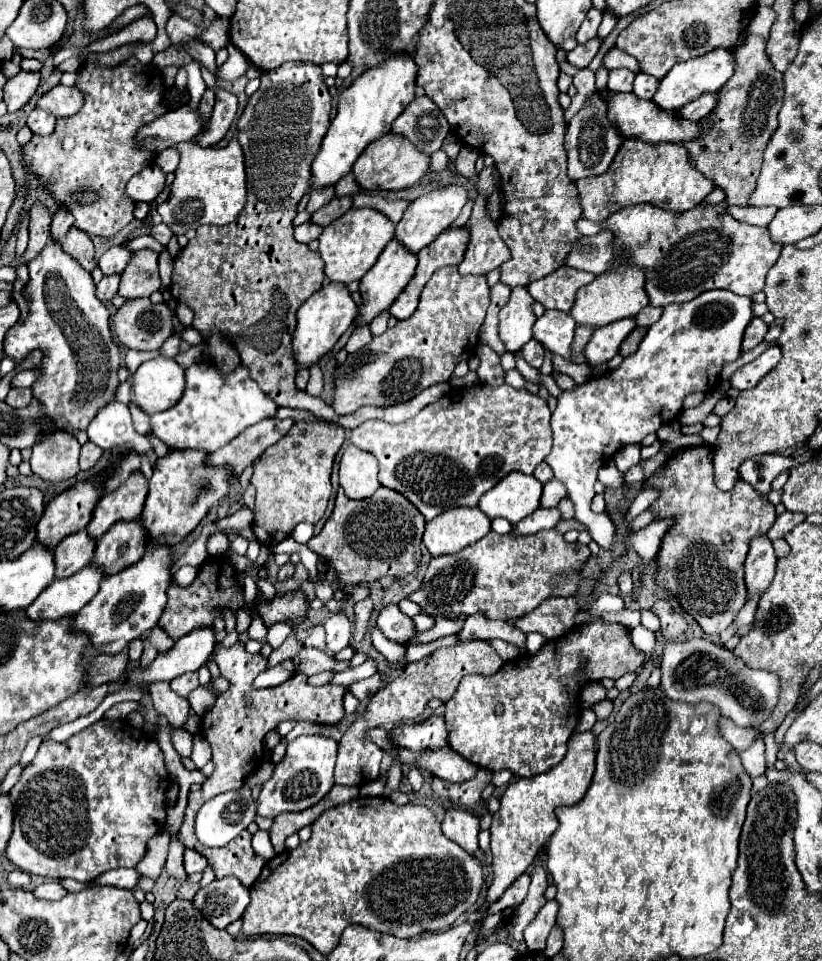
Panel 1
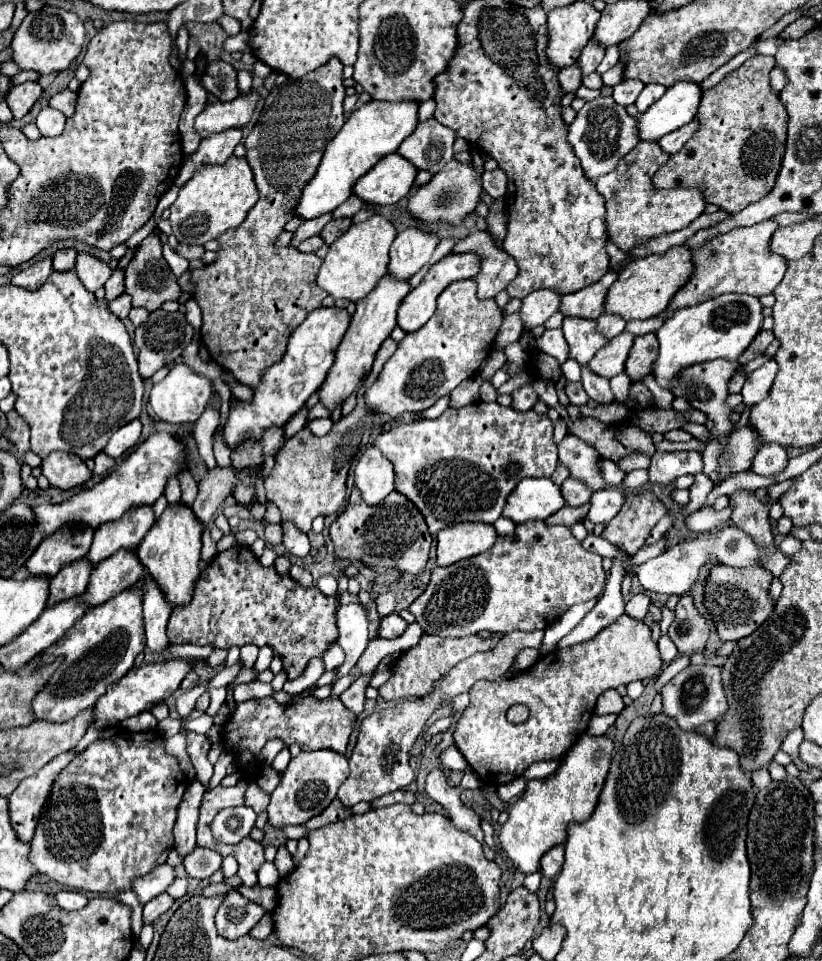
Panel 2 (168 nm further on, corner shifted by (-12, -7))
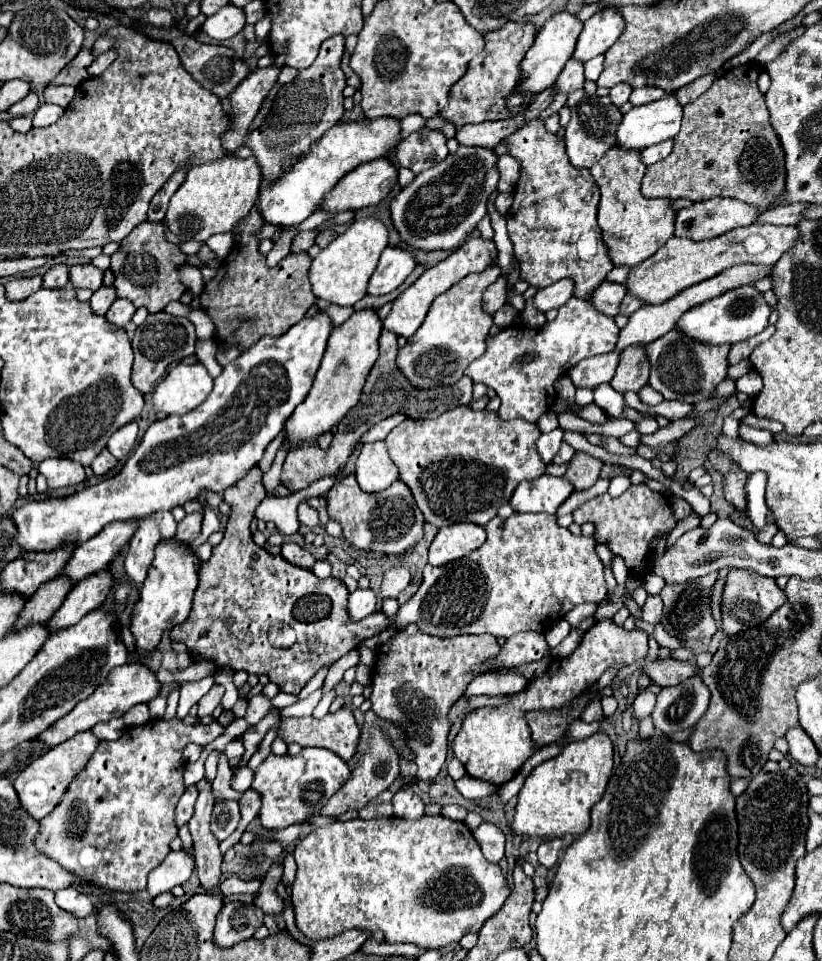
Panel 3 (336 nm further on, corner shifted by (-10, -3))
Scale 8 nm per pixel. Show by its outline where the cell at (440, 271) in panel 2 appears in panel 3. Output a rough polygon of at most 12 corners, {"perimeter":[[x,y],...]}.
{"perimeter":[[468,238],[392,304],[384,328],[410,338],[436,296],[498,258]]}

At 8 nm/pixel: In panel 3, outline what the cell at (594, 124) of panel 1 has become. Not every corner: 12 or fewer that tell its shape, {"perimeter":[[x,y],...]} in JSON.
{"perimeter":[[608,96],[570,108],[566,152],[590,168],[612,146],[622,112]]}

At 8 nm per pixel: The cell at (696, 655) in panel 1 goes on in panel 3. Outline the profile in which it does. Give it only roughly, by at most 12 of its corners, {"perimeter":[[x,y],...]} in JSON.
{"perimeter":[[700,674],[662,688],[654,728],[674,734],[694,726],[710,704]]}

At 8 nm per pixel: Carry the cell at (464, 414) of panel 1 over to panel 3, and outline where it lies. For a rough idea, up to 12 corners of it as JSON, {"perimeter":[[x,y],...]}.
{"perimeter":[[462,404],[386,436],[428,524],[486,526],[540,428]]}

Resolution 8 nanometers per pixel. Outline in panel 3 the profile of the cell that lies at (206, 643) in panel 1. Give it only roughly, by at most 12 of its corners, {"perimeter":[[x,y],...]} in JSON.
{"perimeter":[[140,662],[106,684],[38,738],[54,748],[100,722],[148,704],[162,684]]}

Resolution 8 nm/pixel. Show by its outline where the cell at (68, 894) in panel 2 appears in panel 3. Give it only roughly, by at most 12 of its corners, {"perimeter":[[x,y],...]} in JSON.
{"perimeter":[[70,888],[56,892],[56,904],[78,918],[94,908],[88,896]]}

